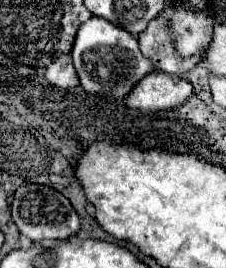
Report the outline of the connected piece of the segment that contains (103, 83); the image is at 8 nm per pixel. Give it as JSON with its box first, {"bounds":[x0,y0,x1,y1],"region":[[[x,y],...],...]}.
{"bounds":[72,17,154,99],"region":[[[90,17],[78,29],[72,47],[72,59],[80,77],[80,85],[84,89],[88,89],[90,93],[104,93],[118,99],[126,97],[132,87],[154,69],[154,63],[140,53],[138,41],[130,33],[120,27],[114,27],[102,17]]]}

